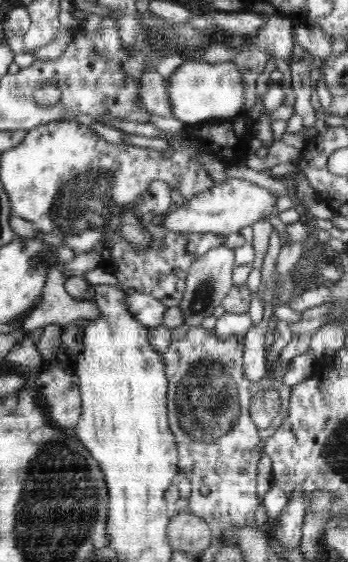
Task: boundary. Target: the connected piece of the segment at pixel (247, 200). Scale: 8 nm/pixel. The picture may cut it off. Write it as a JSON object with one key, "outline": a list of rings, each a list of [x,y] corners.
{"outline":[[[231,178],[221,183],[216,182],[205,193],[186,201],[181,199],[175,211],[169,211],[161,221],[161,226],[179,233],[212,233],[227,237],[233,232],[239,233],[243,227],[253,226],[263,221],[273,211],[277,196],[245,179]]]}

